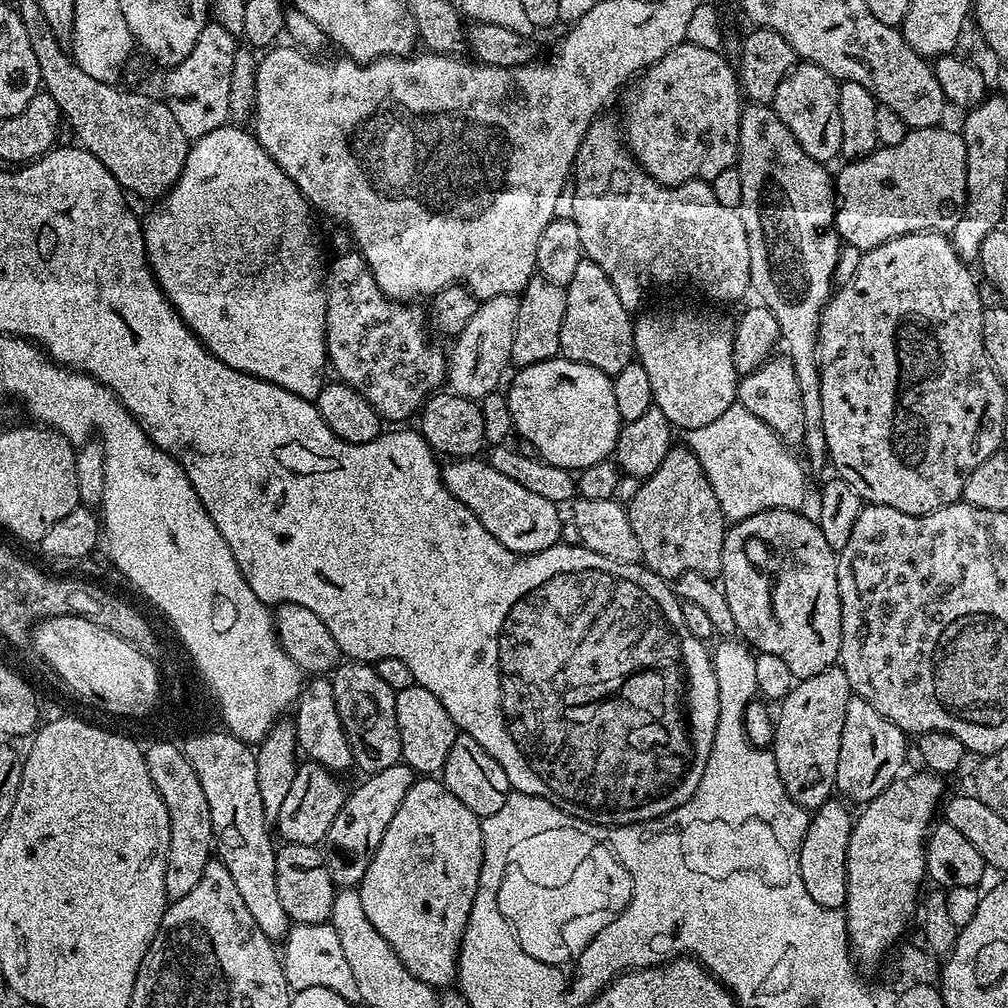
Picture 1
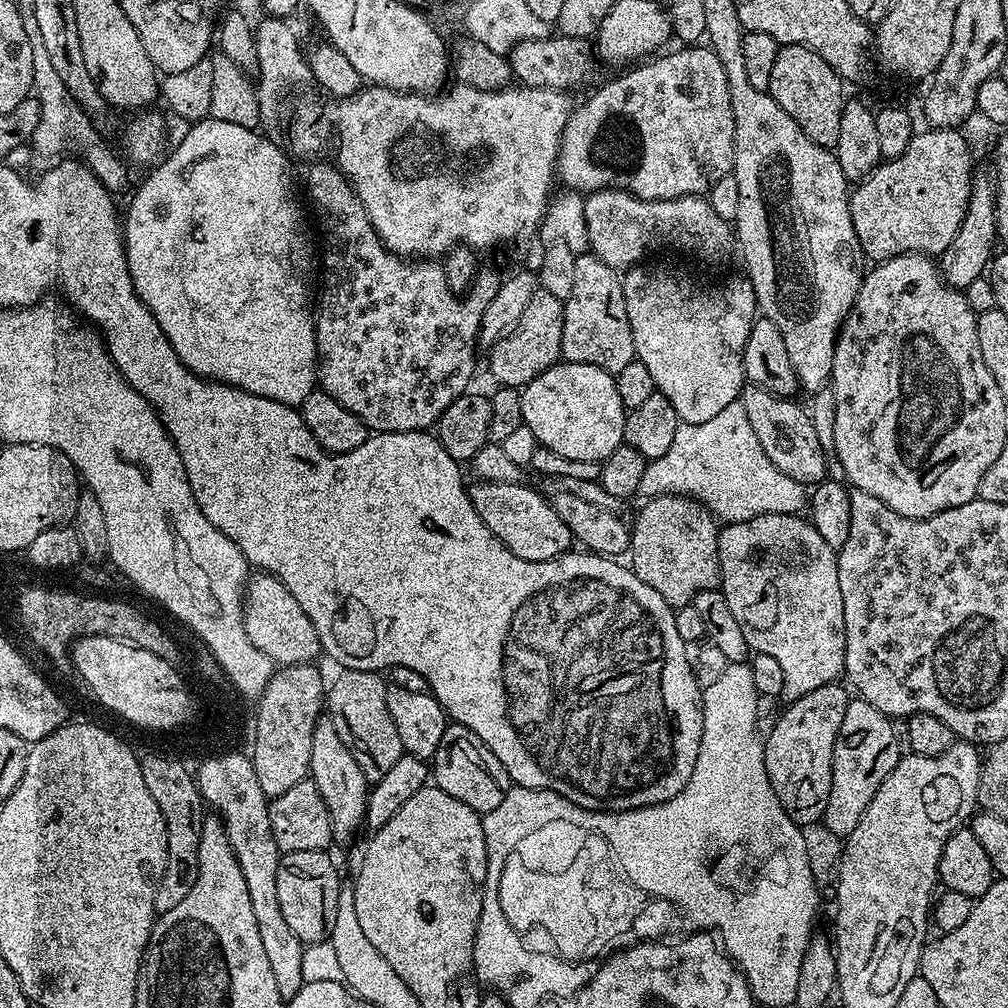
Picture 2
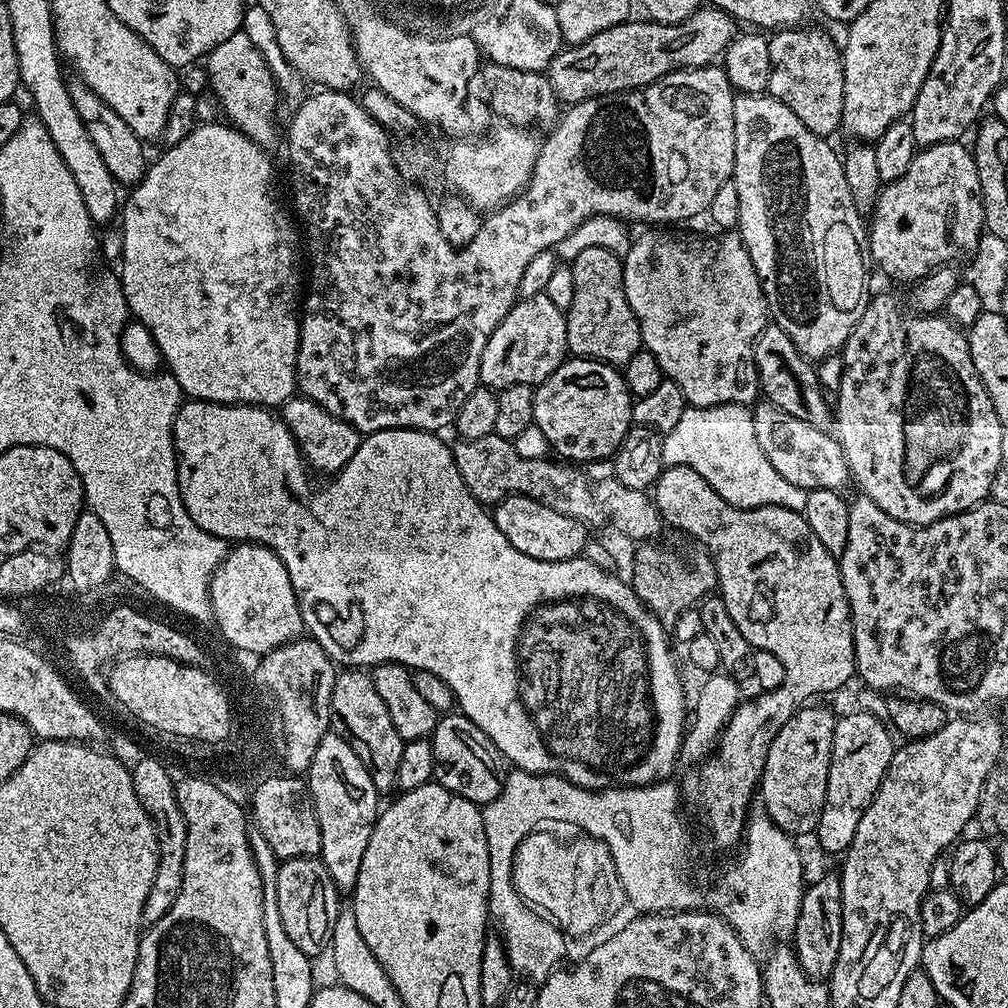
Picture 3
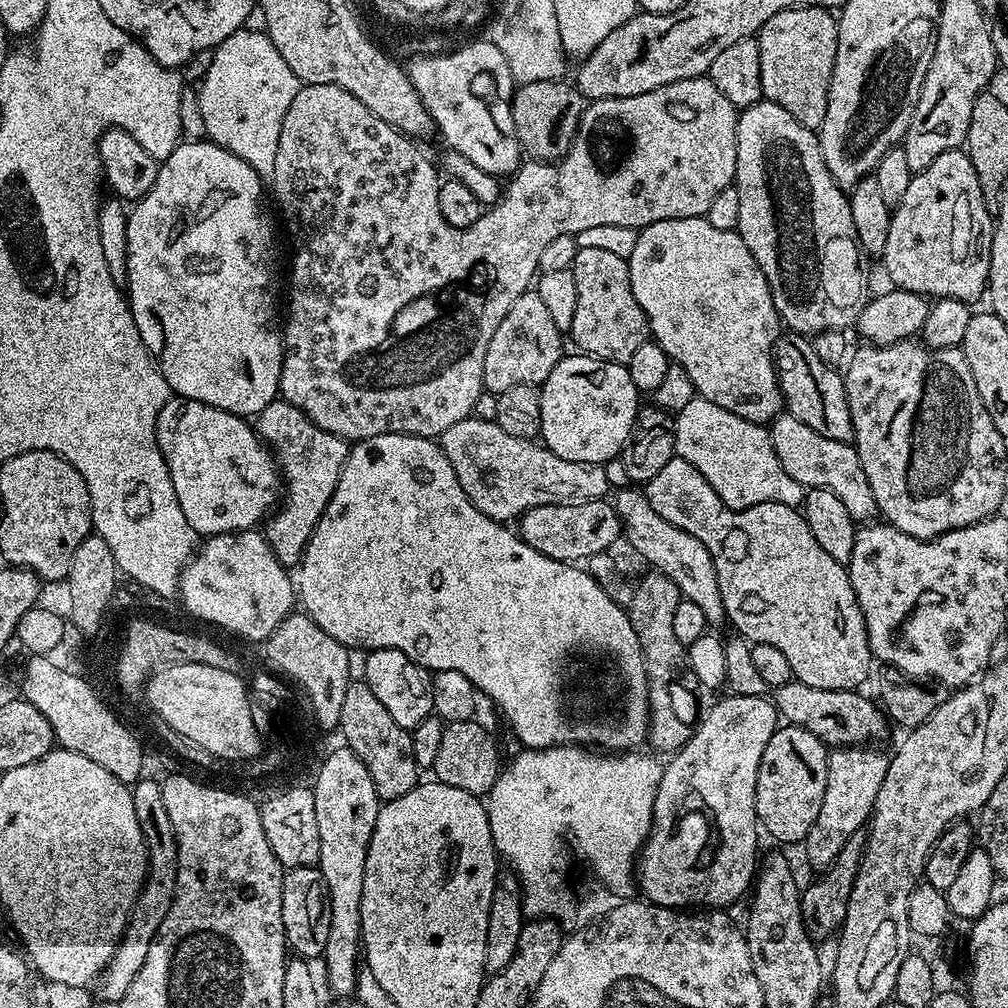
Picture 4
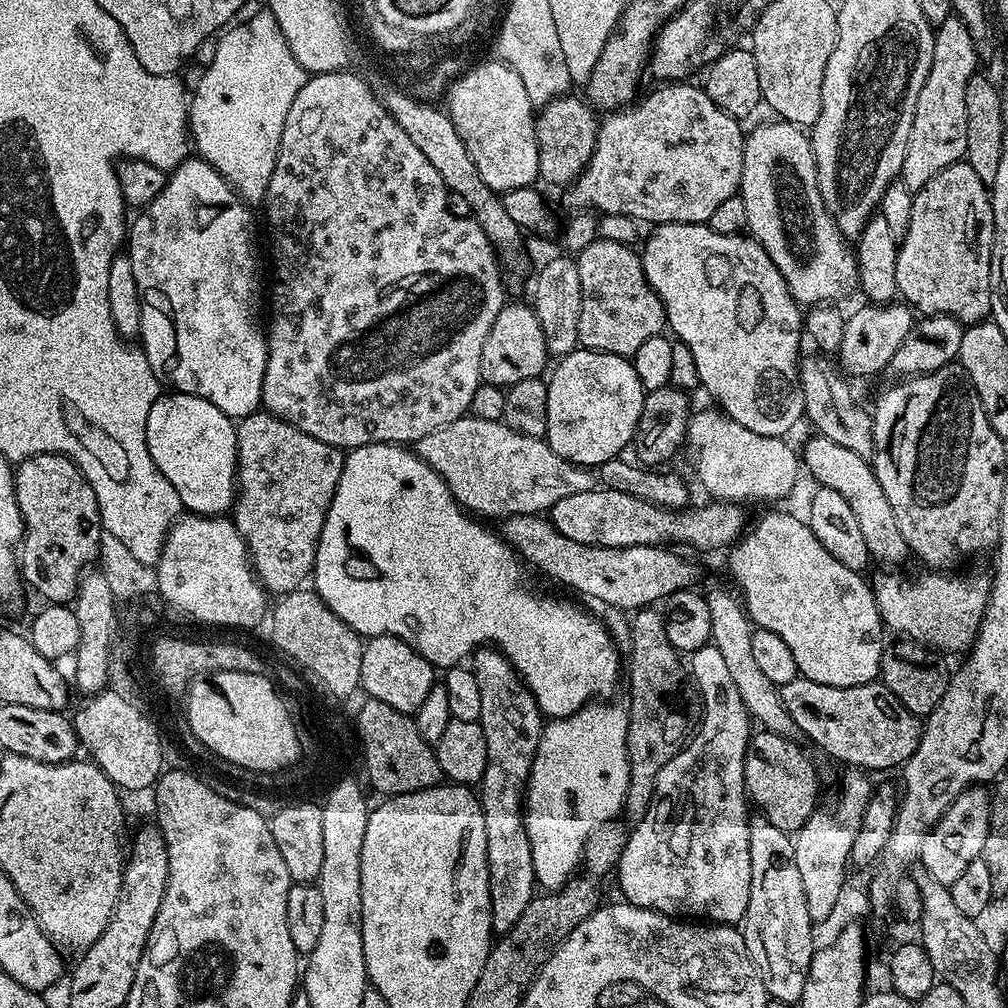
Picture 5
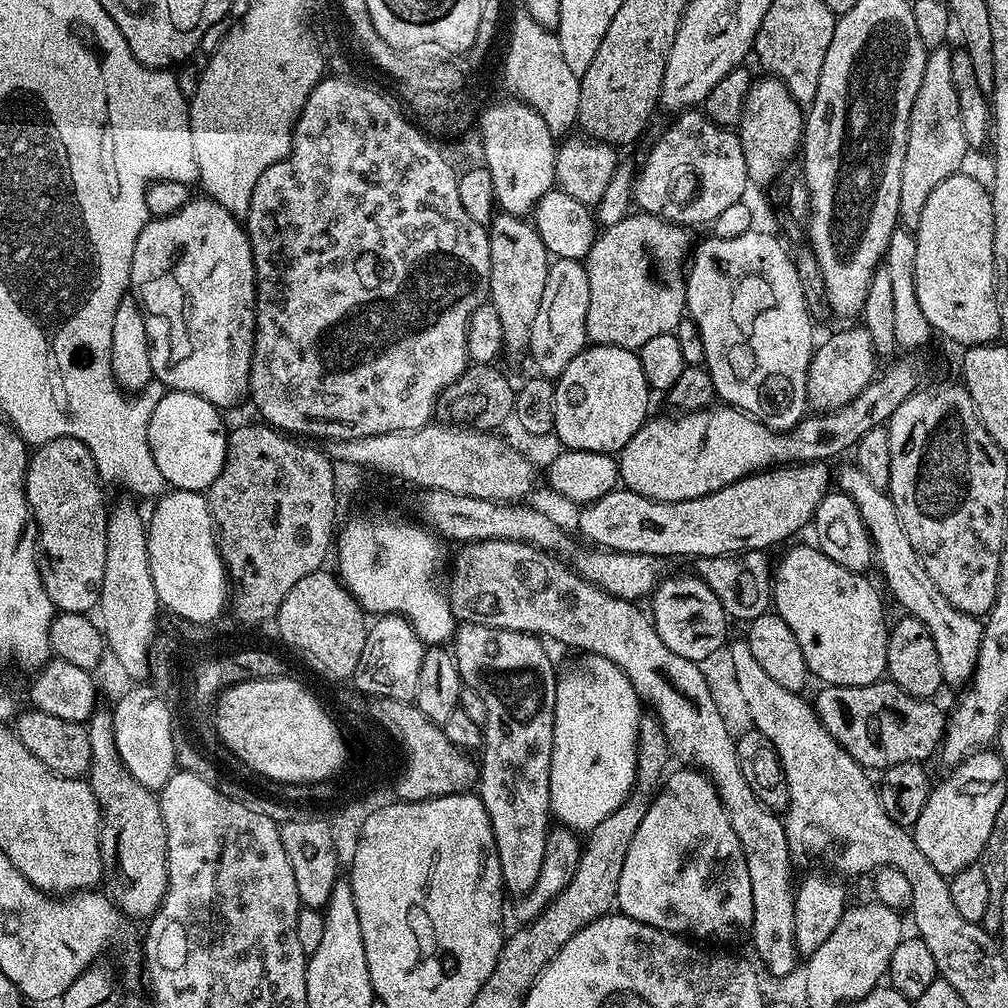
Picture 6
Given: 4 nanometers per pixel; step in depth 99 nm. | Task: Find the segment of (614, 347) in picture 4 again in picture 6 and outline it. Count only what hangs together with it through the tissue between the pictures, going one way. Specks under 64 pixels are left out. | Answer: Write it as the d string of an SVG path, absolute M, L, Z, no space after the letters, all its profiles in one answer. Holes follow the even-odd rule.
M633 211L624 216L622 222L604 228L595 237L588 254L582 263L586 270L586 278L590 281L590 310L586 310L586 326L588 339L592 344L609 344L619 348L639 350L658 334L675 332L678 322L685 319L686 305L684 302L684 285L682 283L682 264L680 259L689 251L688 232L684 226L675 229L673 240L660 240L655 244L648 237L648 223L654 217L649 212Z

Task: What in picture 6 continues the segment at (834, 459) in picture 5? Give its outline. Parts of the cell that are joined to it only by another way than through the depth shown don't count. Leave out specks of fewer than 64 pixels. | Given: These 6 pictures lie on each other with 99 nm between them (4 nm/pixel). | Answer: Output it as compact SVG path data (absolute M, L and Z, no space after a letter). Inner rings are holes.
M848 462L848 465L840 472L839 491L845 492L858 506L862 514L862 522L872 539L872 550L874 553L874 564L884 575L883 587L888 587L887 595L897 600L904 607L907 615L918 618L926 630L934 638L934 650L938 650L938 662L942 666L942 678L947 687L960 690L969 683L972 677L972 670L976 662L976 655L980 649L980 633L982 624L977 617L958 610L934 586L934 578L926 574L926 566L922 566L922 558L918 558L918 550L910 542L906 530L902 527L902 518L898 518L898 510L894 506L892 497L885 489L874 486L866 474L856 463Z

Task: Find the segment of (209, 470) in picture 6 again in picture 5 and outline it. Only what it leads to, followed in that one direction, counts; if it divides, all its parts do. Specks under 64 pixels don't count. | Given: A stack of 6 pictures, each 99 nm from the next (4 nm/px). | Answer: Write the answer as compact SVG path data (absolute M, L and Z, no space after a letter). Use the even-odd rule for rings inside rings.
M183 394L161 395L148 415L146 446L154 466L178 490L181 505L189 513L219 516L233 507L237 489L236 424L214 402Z

